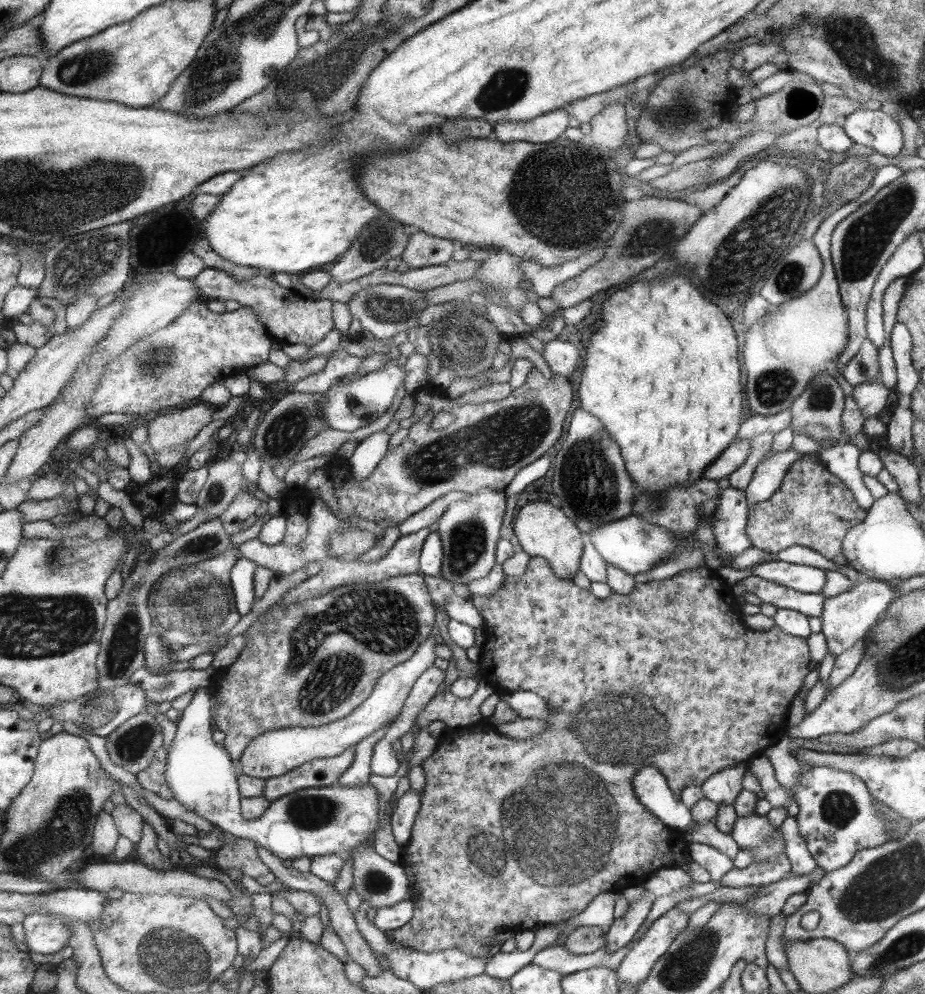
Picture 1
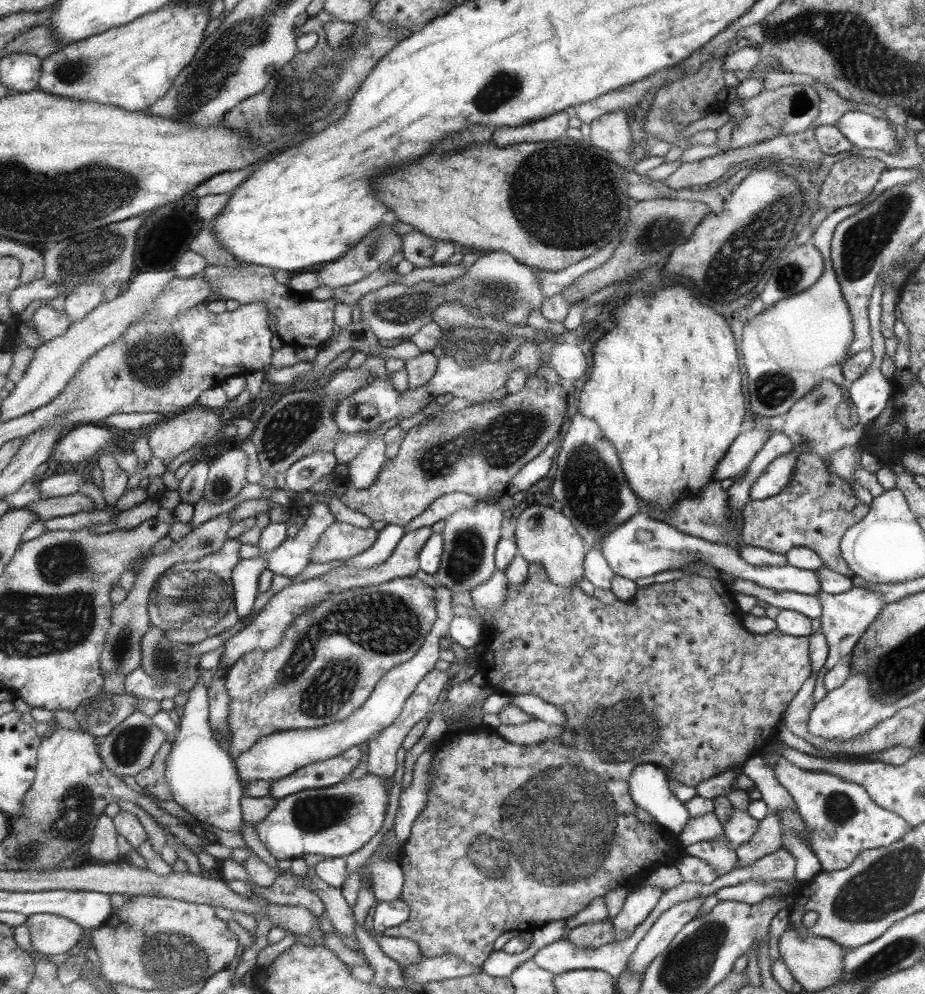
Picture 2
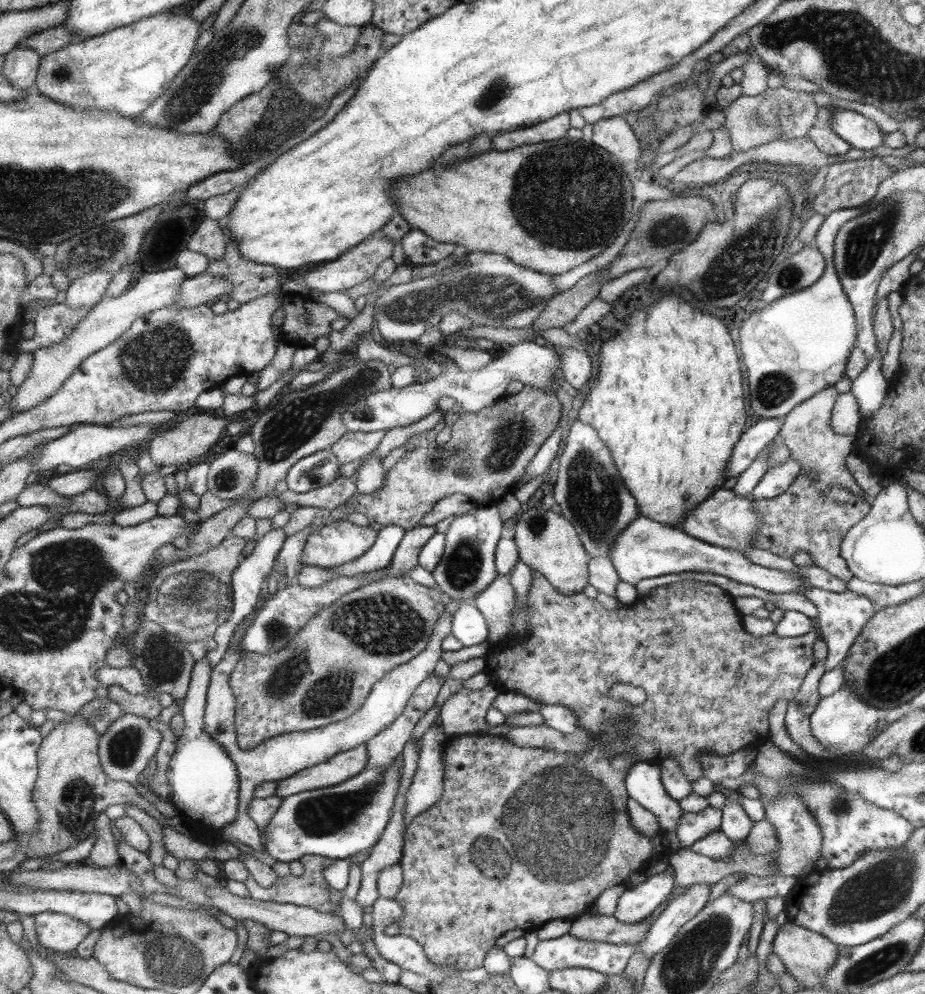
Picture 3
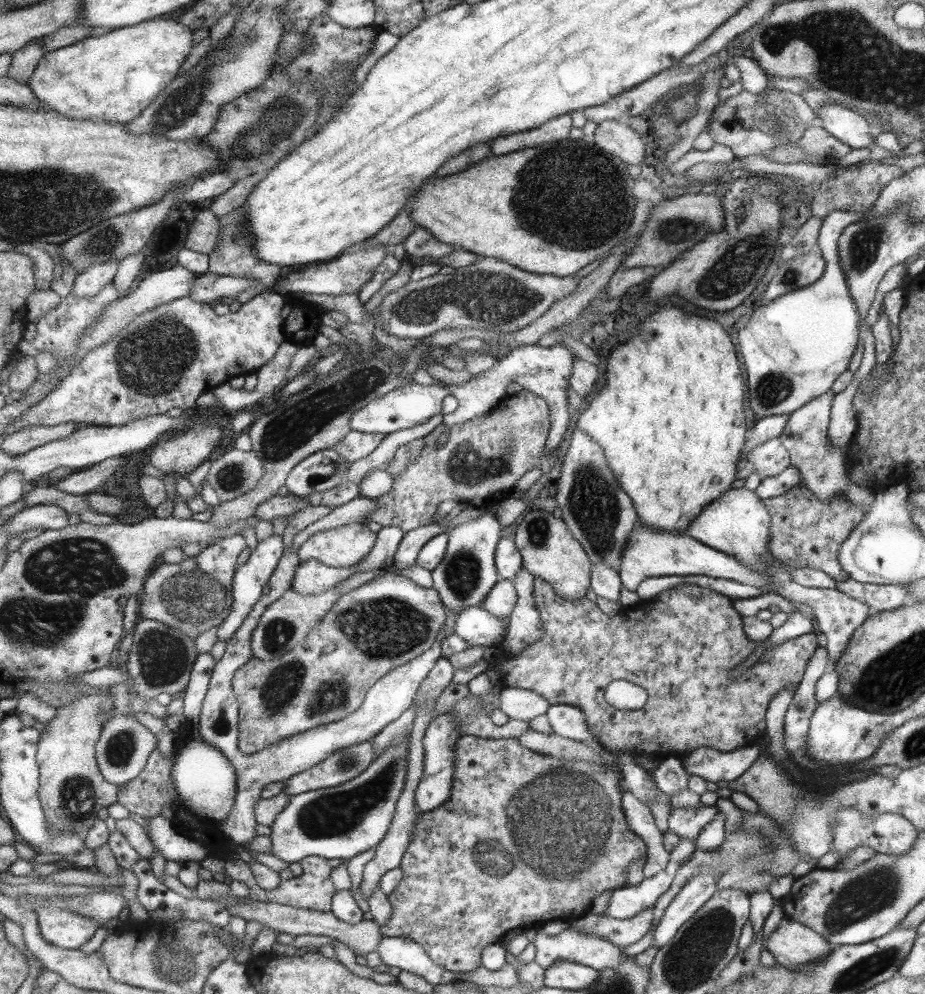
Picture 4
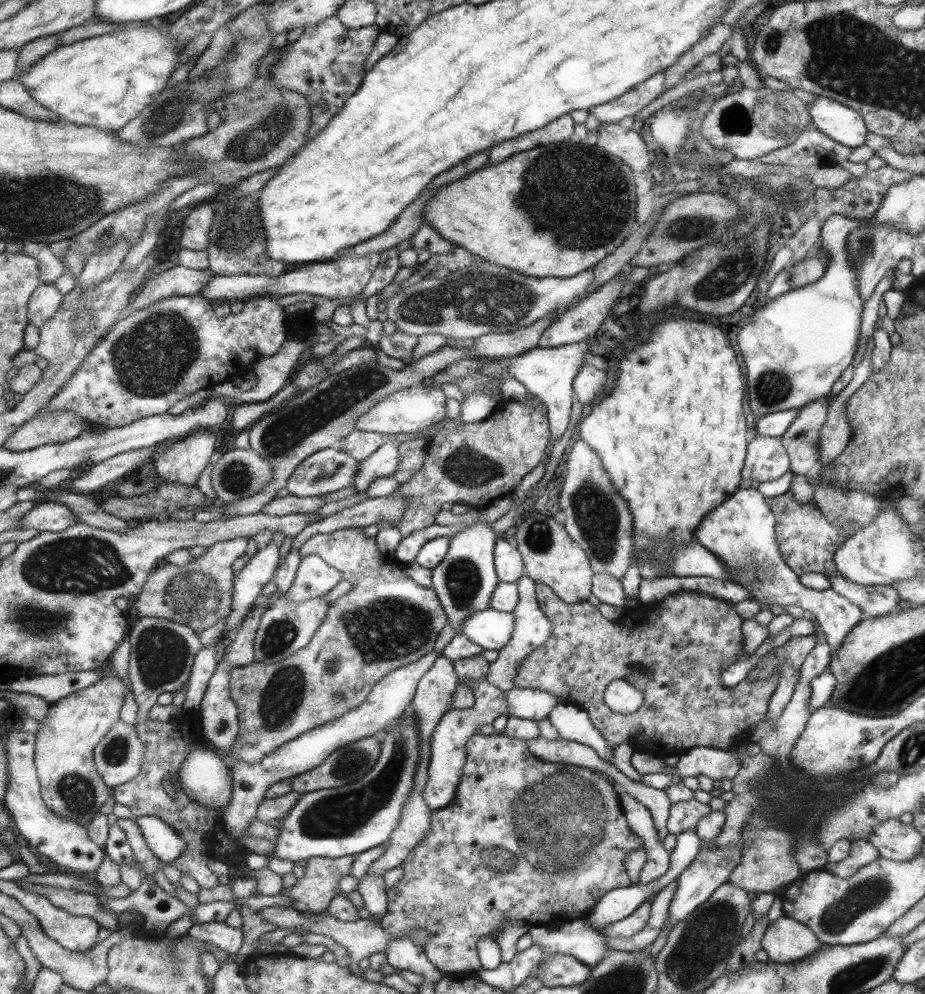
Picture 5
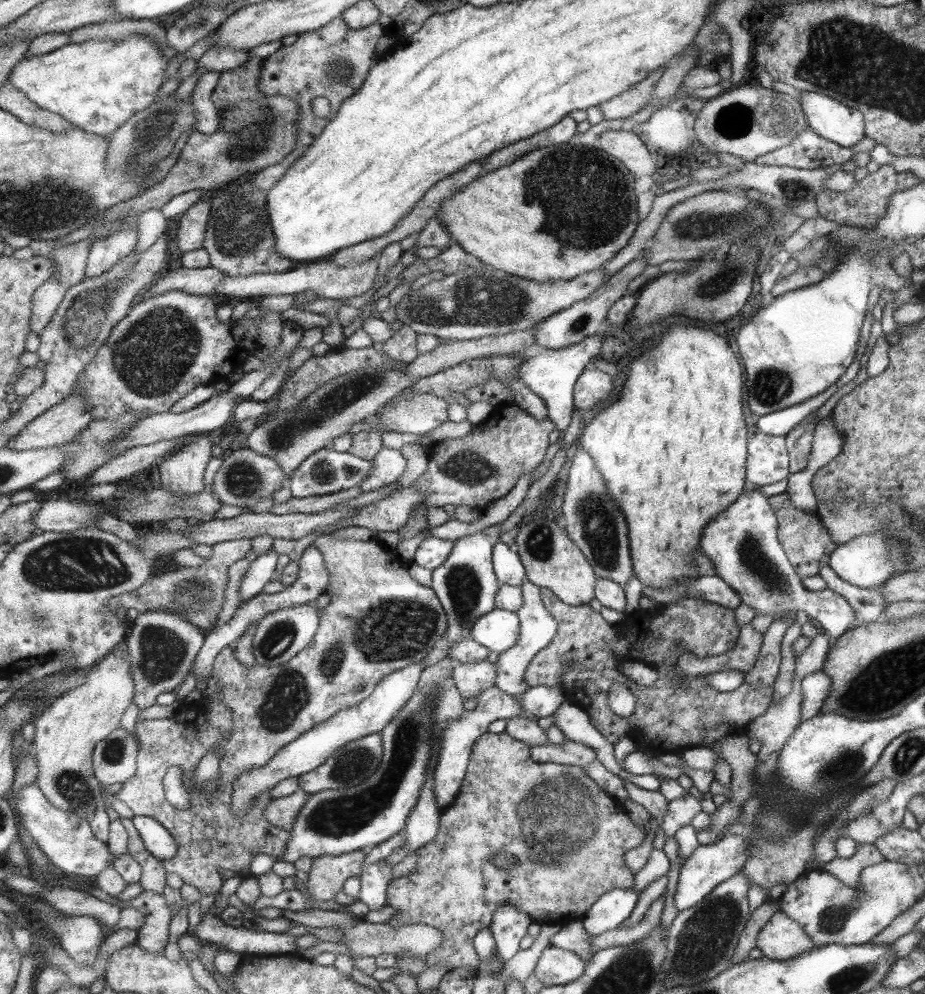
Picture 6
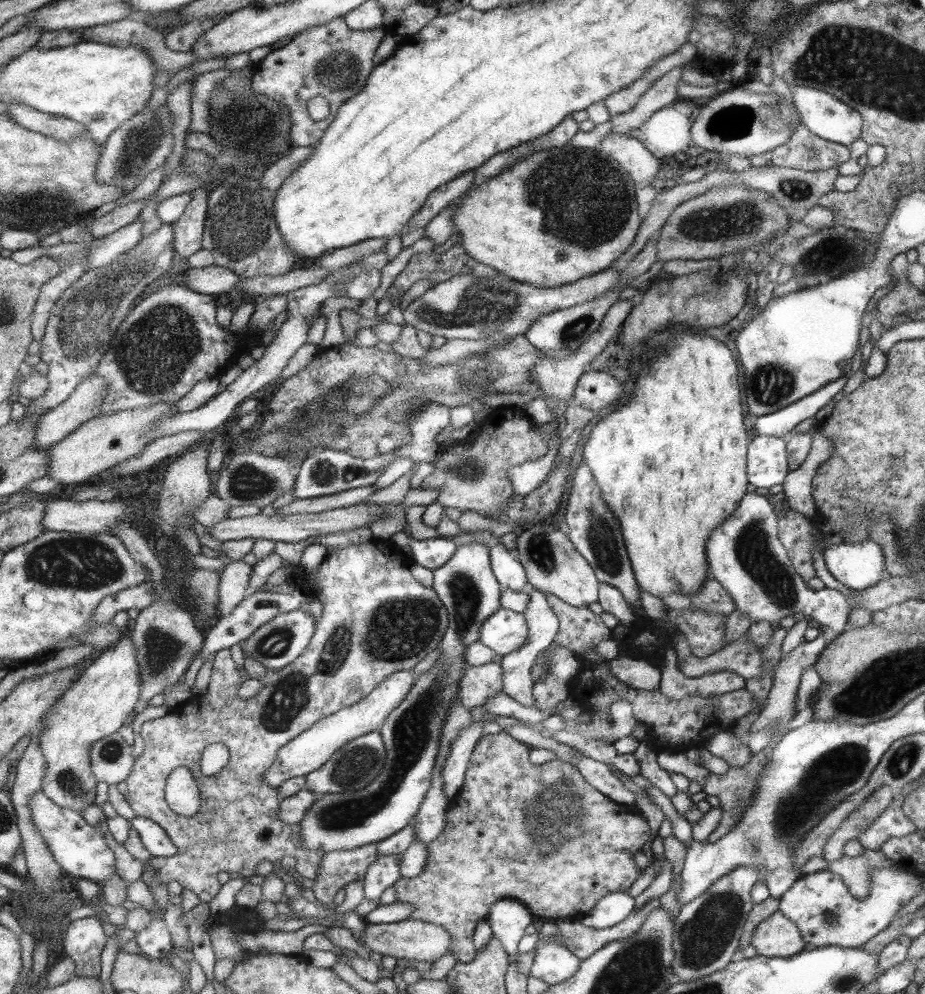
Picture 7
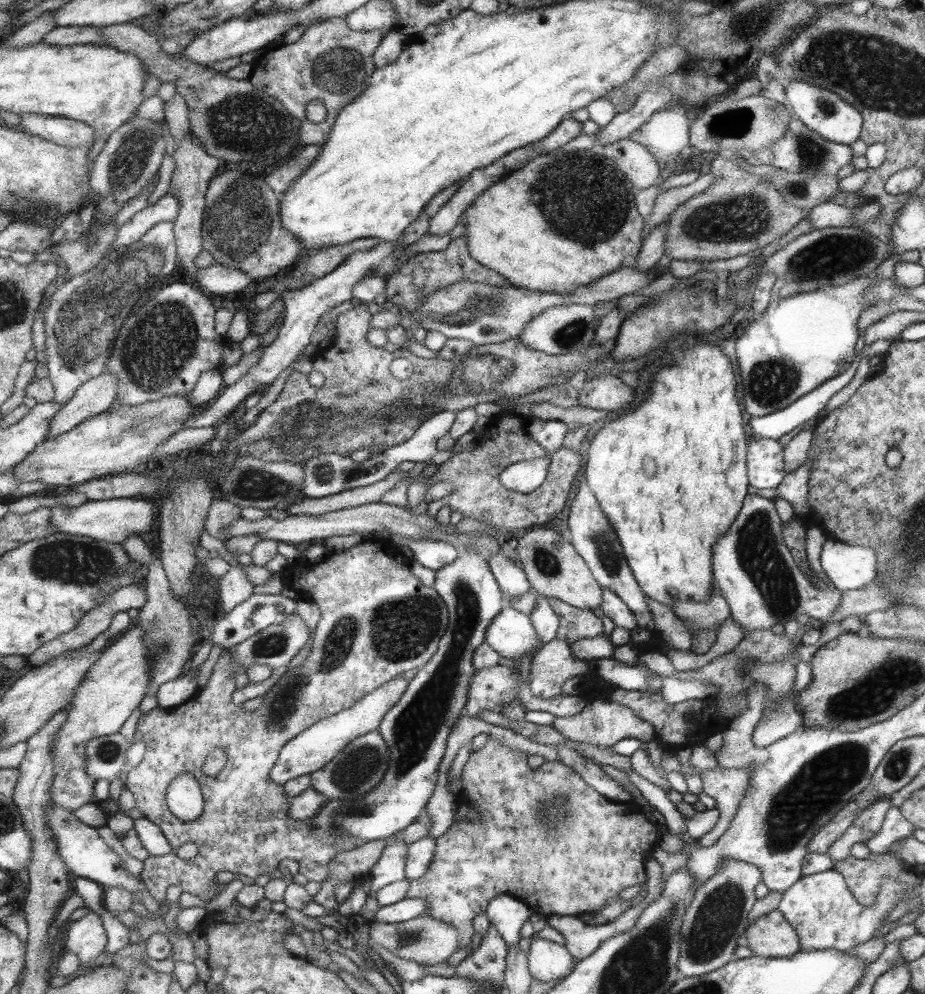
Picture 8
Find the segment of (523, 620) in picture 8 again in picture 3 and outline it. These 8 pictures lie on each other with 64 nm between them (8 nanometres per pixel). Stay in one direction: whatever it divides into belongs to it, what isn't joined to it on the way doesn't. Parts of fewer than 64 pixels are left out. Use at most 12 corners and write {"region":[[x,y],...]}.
{"region":[[460,602],[451,636],[461,646],[485,641],[488,626],[474,602]]}

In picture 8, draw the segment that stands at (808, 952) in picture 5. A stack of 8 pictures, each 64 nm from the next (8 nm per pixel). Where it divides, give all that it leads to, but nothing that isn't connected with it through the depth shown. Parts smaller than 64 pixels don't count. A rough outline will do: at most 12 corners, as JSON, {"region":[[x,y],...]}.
{"region":[[777,909],[745,929],[752,956],[789,958],[795,929]]}

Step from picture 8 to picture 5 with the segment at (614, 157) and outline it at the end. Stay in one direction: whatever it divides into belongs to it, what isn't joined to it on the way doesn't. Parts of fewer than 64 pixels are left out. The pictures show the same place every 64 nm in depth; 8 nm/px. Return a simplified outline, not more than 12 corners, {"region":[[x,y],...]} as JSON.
{"region":[[603,123],[592,141],[633,172],[651,164],[632,129]]}

